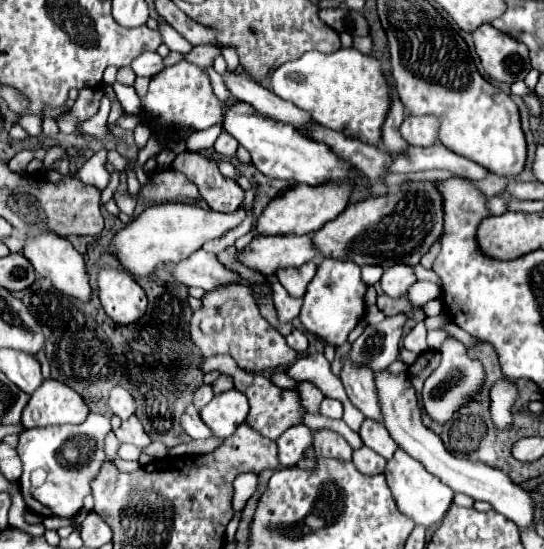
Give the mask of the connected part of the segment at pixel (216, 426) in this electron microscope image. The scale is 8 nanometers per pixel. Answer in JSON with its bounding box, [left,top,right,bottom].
[201,389,249,439]

